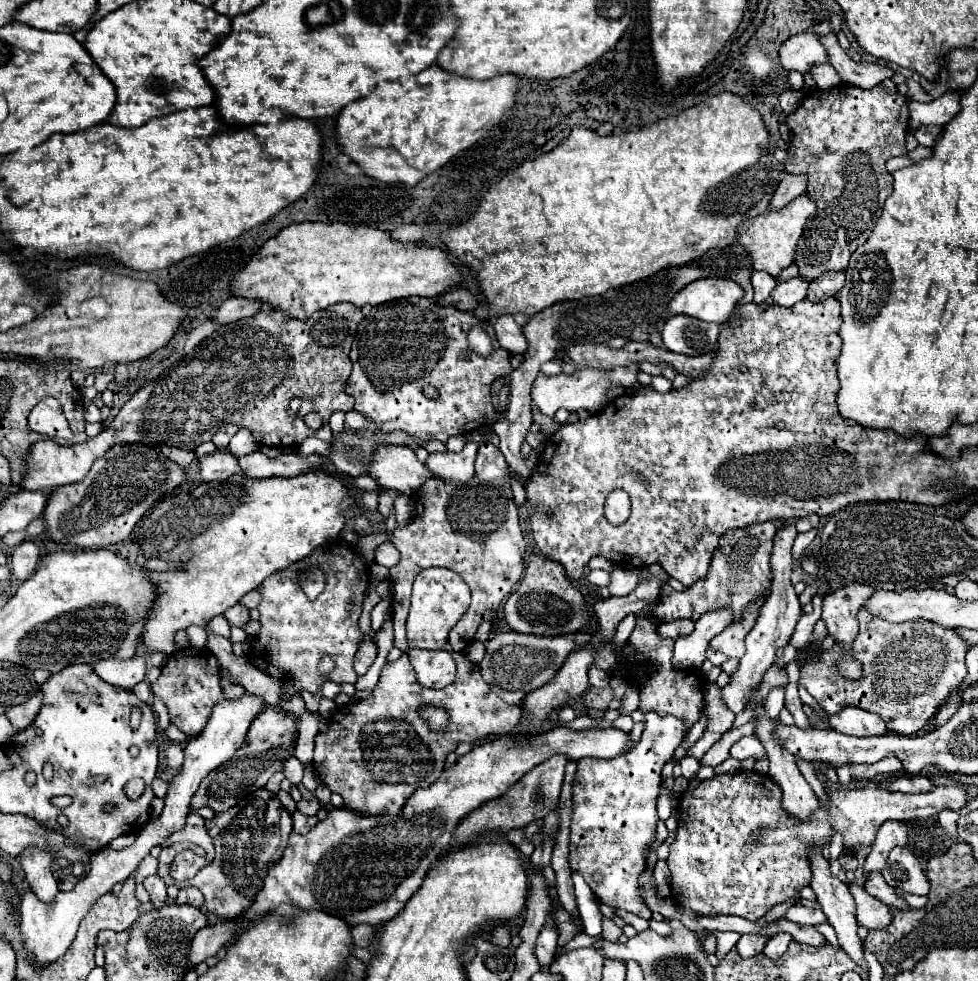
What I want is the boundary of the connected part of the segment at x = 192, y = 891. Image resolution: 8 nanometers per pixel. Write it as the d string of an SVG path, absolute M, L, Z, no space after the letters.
M181 887L179 889L179 895L177 895L177 899L175 899L177 903L191 903L191 905L195 905L195 907L203 907L203 893L199 891L199 889L195 889L195 887Z

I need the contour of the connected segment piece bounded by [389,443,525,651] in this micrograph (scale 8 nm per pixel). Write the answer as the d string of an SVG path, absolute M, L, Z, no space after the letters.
M481 443L475 461L473 483L445 483L441 479L427 481L417 491L417 515L409 525L397 527L391 543L401 553L395 567L389 569L389 583L393 587L391 607L395 625L395 645L407 651L405 619L409 613L409 599L413 579L427 567L447 567L461 573L461 579L469 585L473 601L467 613L449 633L449 645L453 651L463 651L483 621L493 621L503 599L509 597L515 583L523 573L525 541L519 529L517 505L511 491L509 465L493 443Z

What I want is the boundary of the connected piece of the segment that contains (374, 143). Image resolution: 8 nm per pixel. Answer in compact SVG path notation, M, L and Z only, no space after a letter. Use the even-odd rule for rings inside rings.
M431 65L403 81L383 81L367 97L347 105L337 117L337 141L369 177L417 185L451 157L481 141L515 107L519 81L517 75L477 81Z

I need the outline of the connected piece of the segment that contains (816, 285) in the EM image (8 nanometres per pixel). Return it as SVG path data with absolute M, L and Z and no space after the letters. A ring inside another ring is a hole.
M845 271L843 273L823 273L817 281L809 283L809 301L823 301L827 297L837 295L845 285Z

